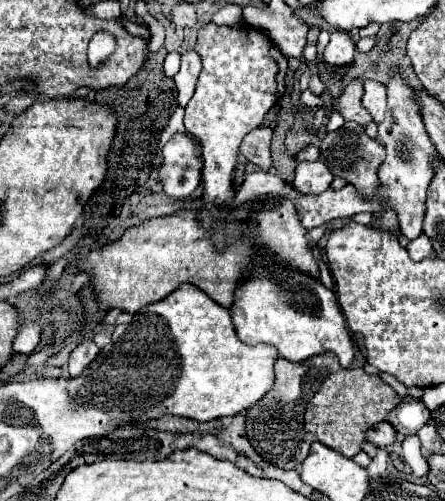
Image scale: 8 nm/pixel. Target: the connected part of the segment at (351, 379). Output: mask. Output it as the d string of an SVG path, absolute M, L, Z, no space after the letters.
M331 352L313 356L303 364L291 364L289 360L279 358L275 362L275 388L247 412L247 438L263 460L283 470L295 470L307 458L315 440L337 452L343 452L345 456L355 456L363 450L367 428L385 420L401 400L403 398L379 376L369 376L365 370L339 368L339 360L335 360Z

